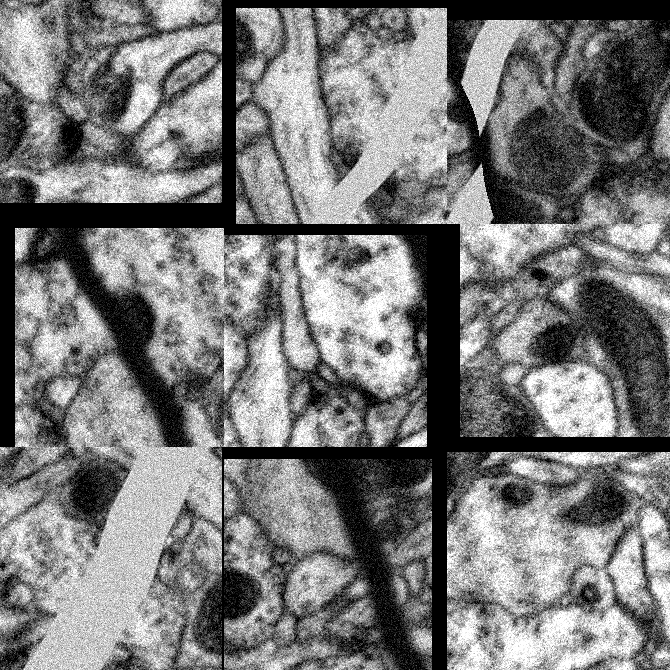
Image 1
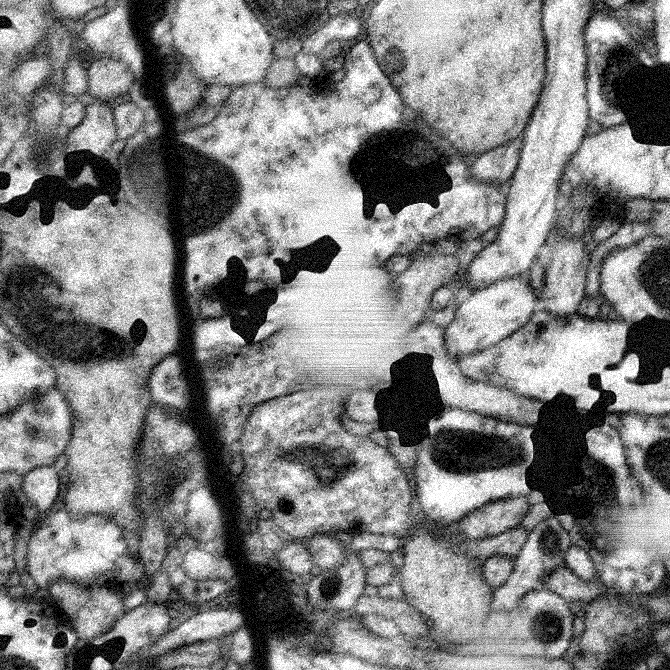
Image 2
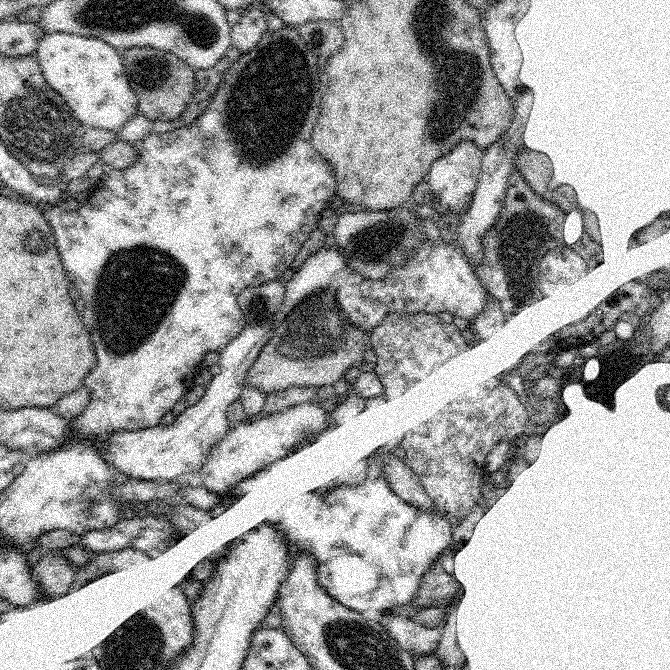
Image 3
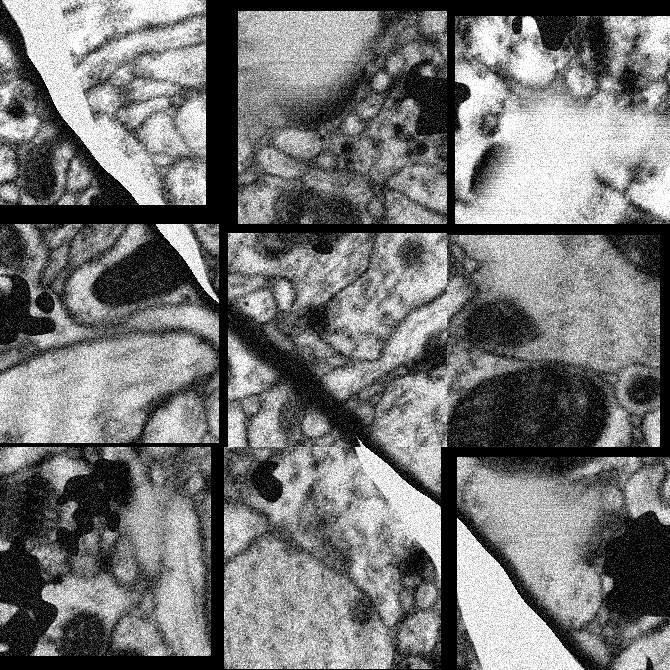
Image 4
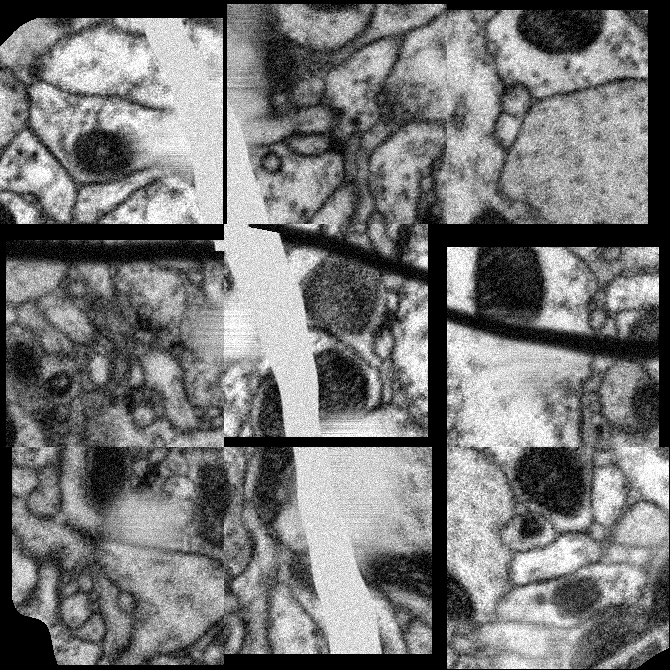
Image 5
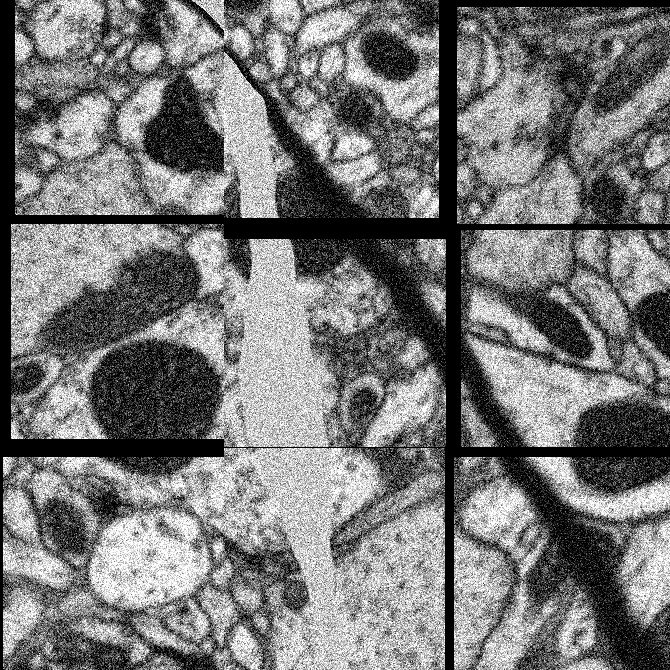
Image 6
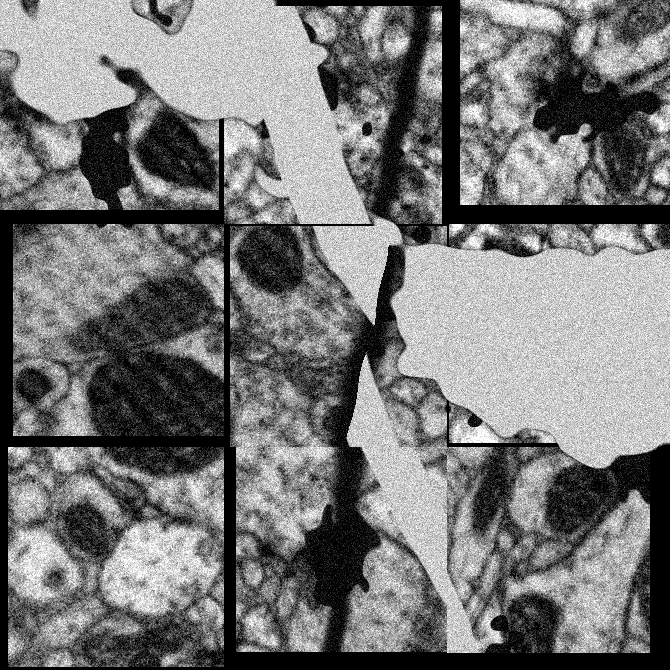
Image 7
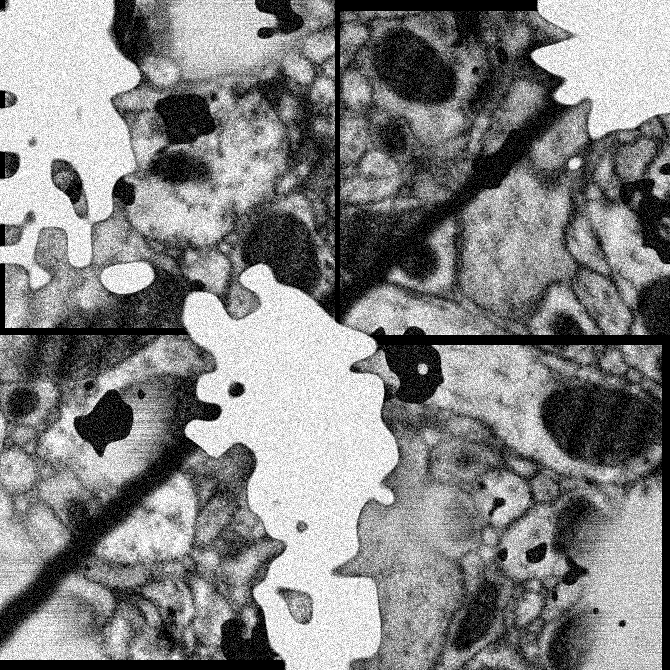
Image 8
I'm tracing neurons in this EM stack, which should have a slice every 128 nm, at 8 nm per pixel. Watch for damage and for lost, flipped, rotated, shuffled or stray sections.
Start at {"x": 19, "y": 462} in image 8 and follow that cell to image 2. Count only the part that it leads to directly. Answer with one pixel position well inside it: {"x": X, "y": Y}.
{"x": 94, "y": 137}

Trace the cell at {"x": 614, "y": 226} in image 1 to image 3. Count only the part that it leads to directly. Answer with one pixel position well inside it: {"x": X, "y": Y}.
{"x": 252, "y": 27}

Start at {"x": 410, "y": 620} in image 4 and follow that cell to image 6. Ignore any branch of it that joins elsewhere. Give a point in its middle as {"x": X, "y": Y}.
{"x": 248, "y": 650}

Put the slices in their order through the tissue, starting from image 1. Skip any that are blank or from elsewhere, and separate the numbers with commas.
1, 5, 3, 2, 4, 7, 6, 8

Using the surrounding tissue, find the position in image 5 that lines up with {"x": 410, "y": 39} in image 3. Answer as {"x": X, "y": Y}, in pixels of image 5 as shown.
{"x": 463, "y": 590}

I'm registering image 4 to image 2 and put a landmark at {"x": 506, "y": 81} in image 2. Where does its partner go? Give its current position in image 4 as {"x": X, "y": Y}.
{"x": 251, "y": 637}

